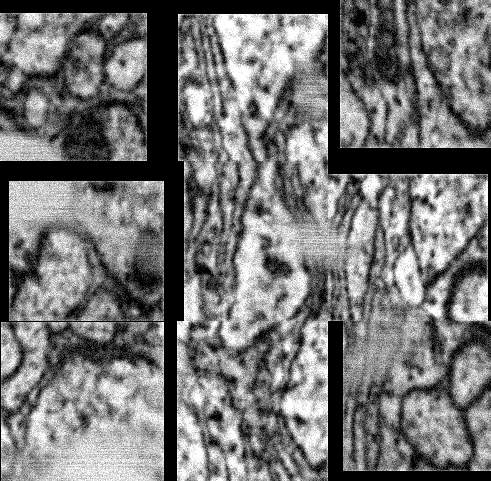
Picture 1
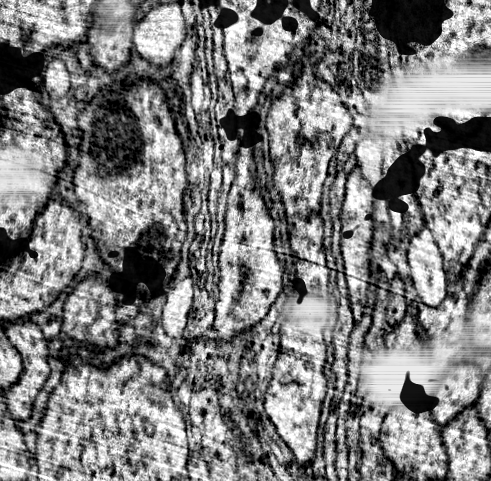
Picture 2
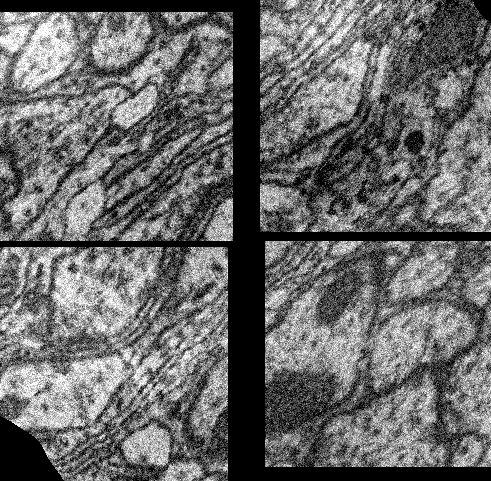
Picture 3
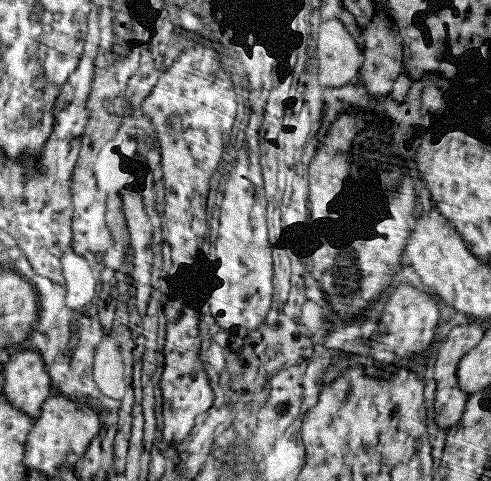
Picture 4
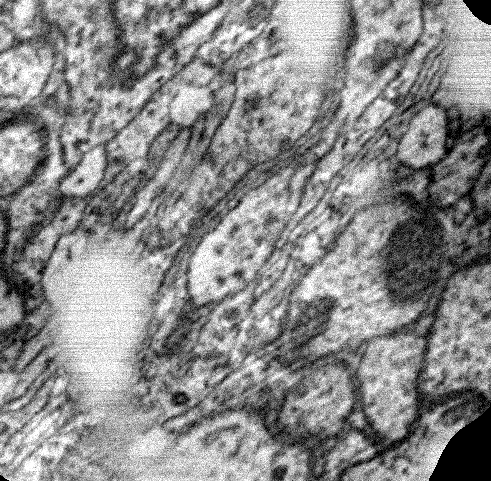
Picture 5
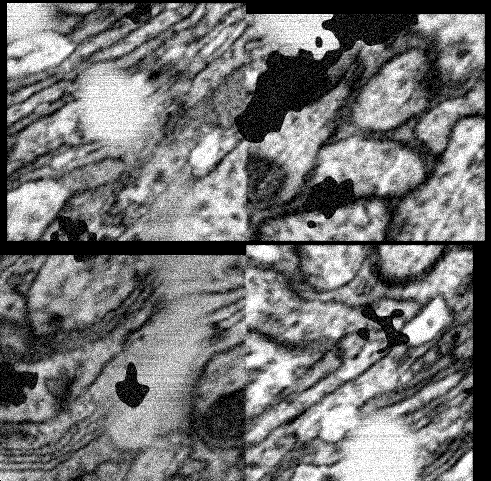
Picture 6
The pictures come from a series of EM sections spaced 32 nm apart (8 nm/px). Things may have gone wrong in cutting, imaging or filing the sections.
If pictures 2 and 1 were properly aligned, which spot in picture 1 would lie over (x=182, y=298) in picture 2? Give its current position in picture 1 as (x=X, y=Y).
(x=192, y=298)

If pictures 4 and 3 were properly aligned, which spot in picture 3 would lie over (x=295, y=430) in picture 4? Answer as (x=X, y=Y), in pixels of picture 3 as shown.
(x=442, y=130)

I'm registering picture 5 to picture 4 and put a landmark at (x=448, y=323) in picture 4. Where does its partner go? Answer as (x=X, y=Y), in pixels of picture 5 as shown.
(x=354, y=420)

